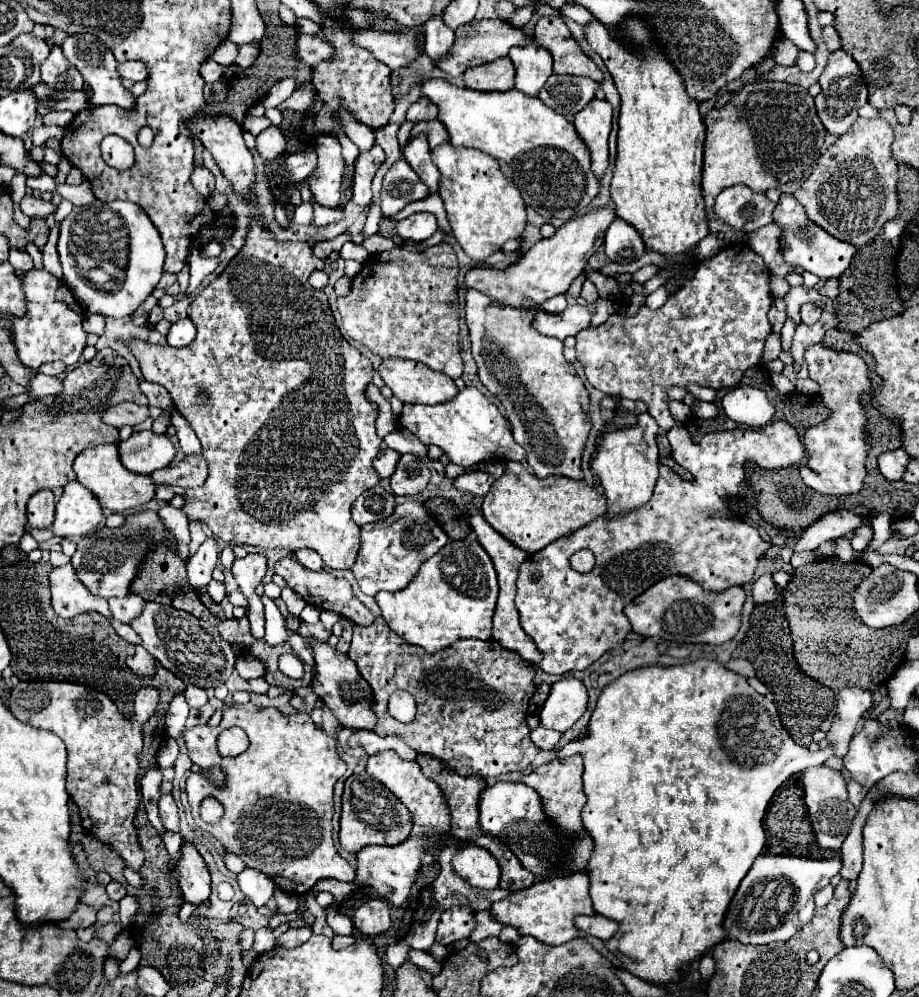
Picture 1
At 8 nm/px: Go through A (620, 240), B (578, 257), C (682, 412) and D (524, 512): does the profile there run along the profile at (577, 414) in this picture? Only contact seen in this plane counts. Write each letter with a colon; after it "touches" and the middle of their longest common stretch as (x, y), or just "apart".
A: apart
B: touches (494, 300)
C: apart
D: touches (557, 475)

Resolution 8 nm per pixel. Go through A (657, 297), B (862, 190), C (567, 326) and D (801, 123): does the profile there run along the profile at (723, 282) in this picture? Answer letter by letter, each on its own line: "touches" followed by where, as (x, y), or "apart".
A: touches (659, 307)
B: apart
C: touches (583, 328)
D: touches (734, 243)

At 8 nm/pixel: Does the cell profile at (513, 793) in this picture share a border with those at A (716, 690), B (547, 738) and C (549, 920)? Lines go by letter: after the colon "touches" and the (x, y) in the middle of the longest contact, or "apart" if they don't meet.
A: touches (592, 850)
B: apart
C: touches (560, 876)

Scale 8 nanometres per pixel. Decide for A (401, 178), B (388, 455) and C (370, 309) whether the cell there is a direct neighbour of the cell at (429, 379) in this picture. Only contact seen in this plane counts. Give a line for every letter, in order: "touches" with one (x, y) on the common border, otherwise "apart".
A: apart
B: apart
C: touches (423, 364)

